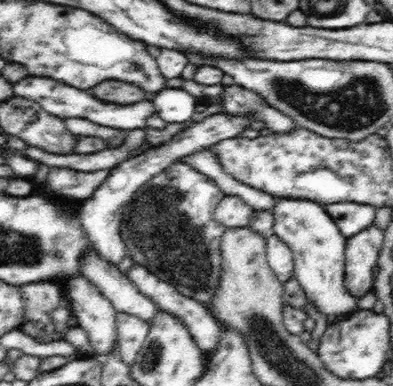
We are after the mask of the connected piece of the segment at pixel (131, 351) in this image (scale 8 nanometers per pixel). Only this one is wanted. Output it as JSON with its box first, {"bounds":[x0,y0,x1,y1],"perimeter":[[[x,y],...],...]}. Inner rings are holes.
{"bounds":[116,313,150,365],"perimeter":[[[117,313],[116,326],[121,359],[131,365],[146,341],[150,324],[136,316]]]}

